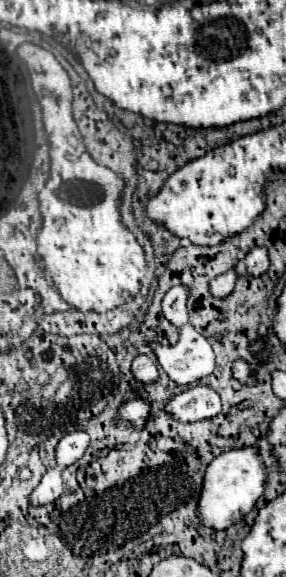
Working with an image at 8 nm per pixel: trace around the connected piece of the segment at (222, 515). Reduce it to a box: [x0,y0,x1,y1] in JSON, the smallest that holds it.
[196,447,266,531]

